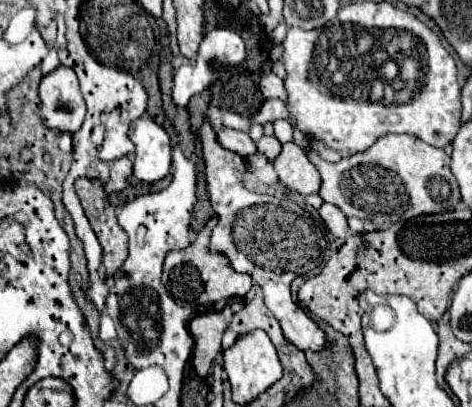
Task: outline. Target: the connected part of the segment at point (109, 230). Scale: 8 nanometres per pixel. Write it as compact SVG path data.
M77 179L75 191L81 199L81 205L85 209L85 215L103 247L103 267L107 277L115 275L117 269L127 259L127 233L123 227L119 227L115 209L107 201L107 195L99 183L93 179Z

